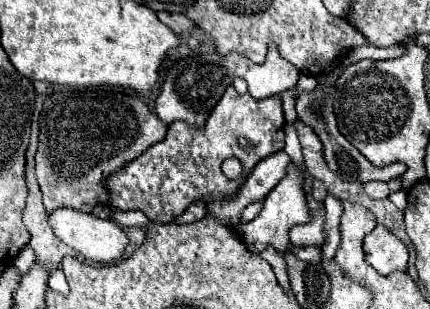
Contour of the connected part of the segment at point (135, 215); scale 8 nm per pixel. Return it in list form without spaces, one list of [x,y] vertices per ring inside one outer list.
[[[110,206],[112,210],[112,219],[125,227],[140,227],[145,229],[149,224],[148,218],[141,211],[121,211]]]

